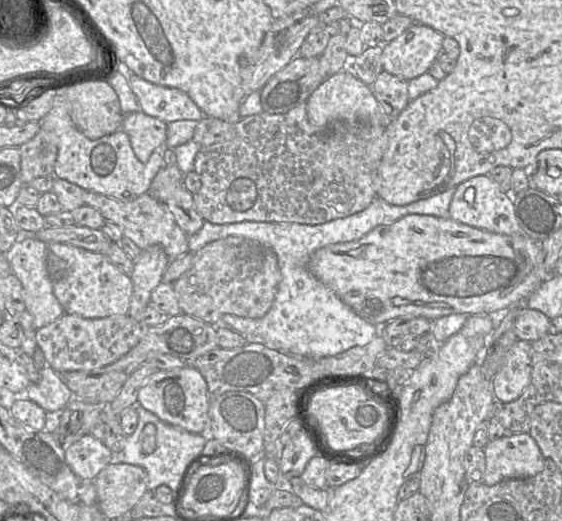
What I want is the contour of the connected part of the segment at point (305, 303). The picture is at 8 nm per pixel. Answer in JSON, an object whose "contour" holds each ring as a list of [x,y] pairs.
{"contour":[[[451,187],[436,195],[402,206],[390,204],[376,196],[370,205],[360,212],[316,225],[254,221],[213,224],[205,221],[197,233],[188,236],[188,253],[194,254],[206,244],[228,236],[242,236],[270,247],[277,256],[281,272],[281,281],[271,308],[259,319],[224,314],[222,325],[227,325],[240,333],[248,343],[263,344],[282,353],[311,359],[335,356],[354,346],[369,343],[379,334],[379,327],[357,315],[310,272],[308,265],[312,255],[330,244],[358,240],[375,227],[392,224],[408,214],[449,217],[449,206],[455,190],[456,187]]]}

